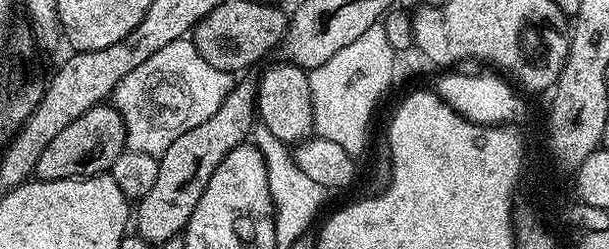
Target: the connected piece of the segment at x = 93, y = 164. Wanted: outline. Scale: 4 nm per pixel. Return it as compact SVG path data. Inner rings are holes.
M103 102L92 106L72 126L64 126L36 162L34 171L40 180L76 180L80 176L100 176L109 173L112 162L127 151L126 127L117 108Z

